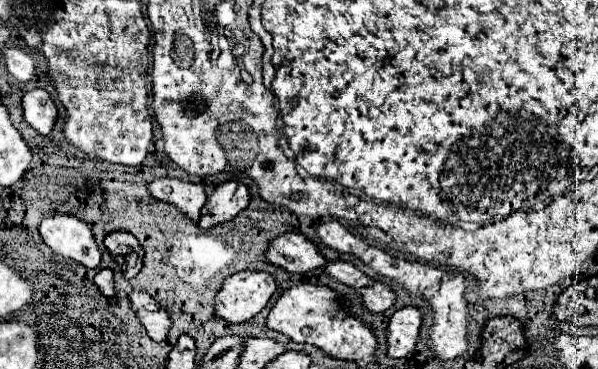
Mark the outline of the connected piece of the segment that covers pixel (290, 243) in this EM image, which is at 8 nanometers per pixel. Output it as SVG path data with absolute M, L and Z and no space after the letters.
M287 232L275 238L265 256L273 264L293 274L311 272L327 264L327 258L321 254L317 244L301 232Z

